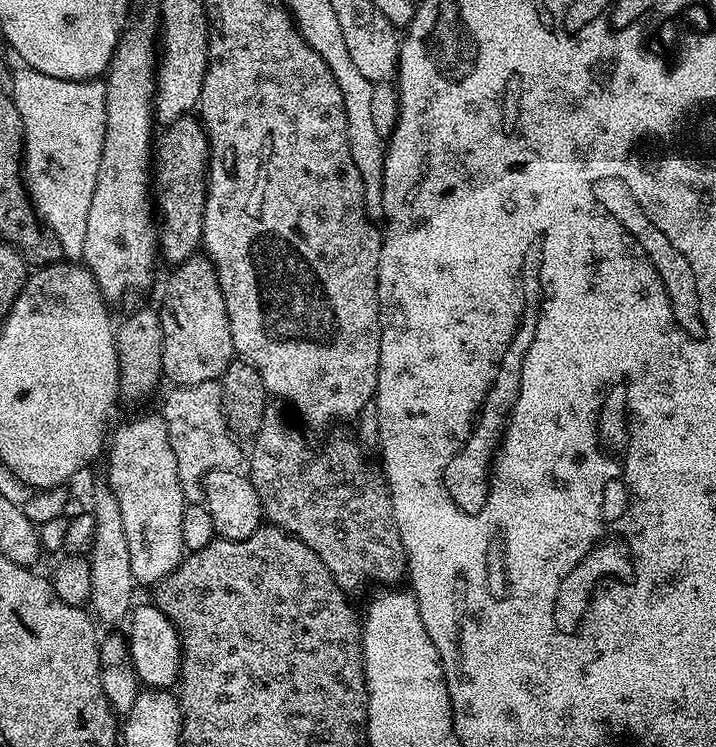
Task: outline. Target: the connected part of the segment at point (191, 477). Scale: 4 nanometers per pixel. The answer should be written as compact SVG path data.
M219 380L198 382L194 386L176 386L164 400L162 415L164 425L178 462L178 482L188 504L203 504L204 479L210 470L235 469L240 460L237 437L228 428L222 406L222 390Z

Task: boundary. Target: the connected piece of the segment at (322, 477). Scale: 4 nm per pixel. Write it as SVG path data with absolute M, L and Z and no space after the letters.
M268 414L251 441L252 461L247 471L254 490L258 490L267 523L283 532L292 533L306 546L310 546L310 550L314 550L314 554L326 562L326 570L330 570L338 586L349 594L355 594L371 580L380 584L376 586L399 585L396 583L405 579L408 559L404 556L402 538L398 534L388 481L384 479L381 469L377 465L375 468L352 440L336 440L326 445L317 456L311 456L300 437L301 429L297 428L284 416Z

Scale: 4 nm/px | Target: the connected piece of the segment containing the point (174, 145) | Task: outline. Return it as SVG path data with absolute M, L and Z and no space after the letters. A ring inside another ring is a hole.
M195 115L178 118L154 144L154 208L158 213L158 256L168 266L188 259L201 247L208 193L208 134Z

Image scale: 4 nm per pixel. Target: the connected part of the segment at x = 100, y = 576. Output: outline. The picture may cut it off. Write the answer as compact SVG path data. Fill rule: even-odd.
M100 482L100 485L93 490L90 515L93 519L92 546L86 556L90 568L90 608L92 606L91 611L101 625L103 625L102 623L116 624L120 619L121 623L129 615L134 604L134 599L132 600L134 581L130 570L130 546L126 546L126 525L122 523L122 510L118 510L118 498L112 493L107 483Z

